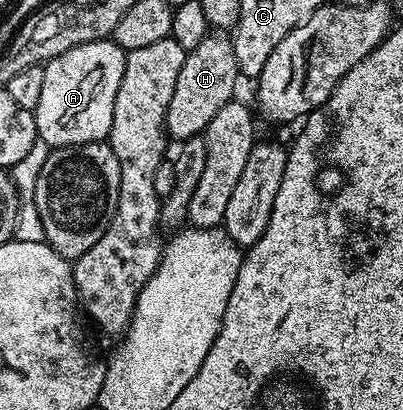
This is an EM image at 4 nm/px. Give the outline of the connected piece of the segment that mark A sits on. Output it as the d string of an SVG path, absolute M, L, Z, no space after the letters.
M114 40L81 43L65 55L57 55L52 61L43 65L45 79L41 86L41 100L35 108L35 122L39 139L50 147L61 145L84 145L94 141L106 142L113 127L113 99L117 99L117 87L121 87L121 75L125 75L127 53Z

